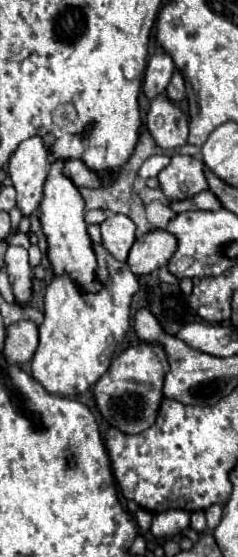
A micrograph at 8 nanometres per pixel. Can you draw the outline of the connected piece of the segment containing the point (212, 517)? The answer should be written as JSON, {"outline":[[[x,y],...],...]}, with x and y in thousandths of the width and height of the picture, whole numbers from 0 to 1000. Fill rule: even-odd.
{"outline":[[[887,907],[861,914],[861,928],[870,928],[870,950],[895,953],[920,935],[929,935],[929,907]]]}

